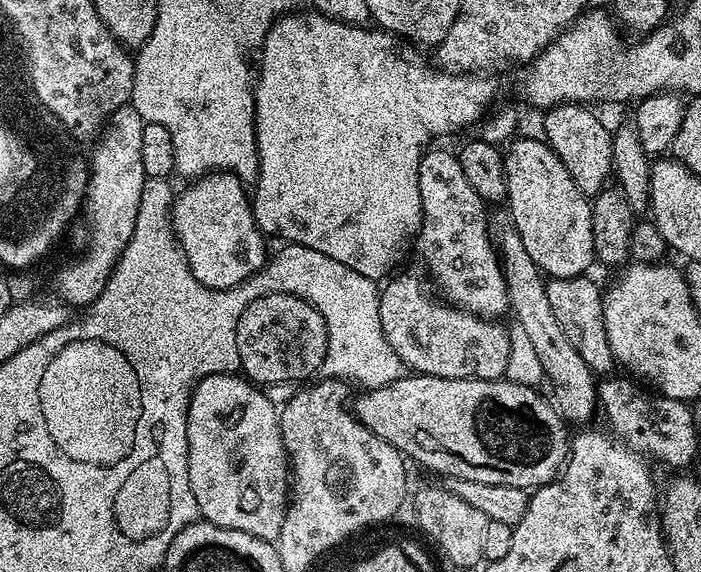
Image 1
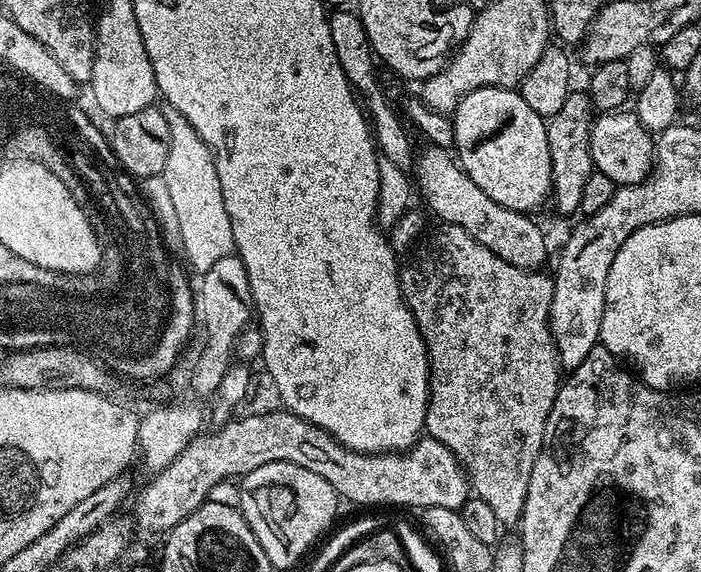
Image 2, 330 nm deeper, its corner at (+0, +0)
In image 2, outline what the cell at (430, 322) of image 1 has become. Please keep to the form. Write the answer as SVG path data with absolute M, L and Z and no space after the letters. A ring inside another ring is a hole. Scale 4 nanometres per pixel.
M441 223L436 227L440 228L434 229L432 233L429 231L419 241L418 247L411 253L413 254L412 261L408 265L405 263L400 269L400 289L404 295L404 301L414 314L414 322L428 347L428 409L424 419L424 432L431 439L442 442L456 455L464 472L468 475L475 499L489 504L490 510L494 510L494 515L498 517L500 525L516 526L519 525L520 516L524 512L526 490L530 486L530 470L534 470L534 458L538 458L544 445L544 431L548 415L554 406L554 398L562 383L560 356L556 352L552 328L548 325L548 315L554 294L553 277L549 273L547 276L547 271L544 270L527 272L518 266L510 266L510 262L498 258L494 250L486 250L482 242L470 238L470 234L462 230L462 226Z

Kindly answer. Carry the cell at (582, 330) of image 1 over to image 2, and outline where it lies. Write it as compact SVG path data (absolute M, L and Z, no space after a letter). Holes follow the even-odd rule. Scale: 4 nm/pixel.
M424 146L421 152L419 149L414 160L414 184L420 187L420 196L428 203L427 211L429 213L432 211L437 216L437 221L462 226L462 230L466 230L466 234L470 234L470 238L482 242L482 246L486 246L486 250L494 250L494 254L498 254L498 258L510 262L510 266L518 266L527 272L545 267L544 259L548 256L548 240L544 237L543 230L532 221L535 219L527 212L506 210L506 206L498 206L498 202L494 202L494 198L486 198L486 194L482 194L482 190L478 186L474 186L472 179L460 167L449 149L431 146Z

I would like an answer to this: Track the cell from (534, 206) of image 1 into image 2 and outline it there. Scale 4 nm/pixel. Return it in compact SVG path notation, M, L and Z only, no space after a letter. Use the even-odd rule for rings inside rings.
M479 88L470 94L466 94L460 99L460 104L456 107L455 112L450 116L452 125L454 126L454 136L456 142L454 145L454 156L461 168L467 172L468 176L474 182L474 186L478 186L482 190L482 194L486 194L486 198L494 198L494 202L498 202L498 206L506 206L506 210L514 210L515 212L527 212L536 214L536 211L545 203L549 203L552 193L552 167L550 166L550 146L548 145L548 126L545 117L534 114L534 110L530 110L530 106L526 106L526 98L520 96L516 88Z

